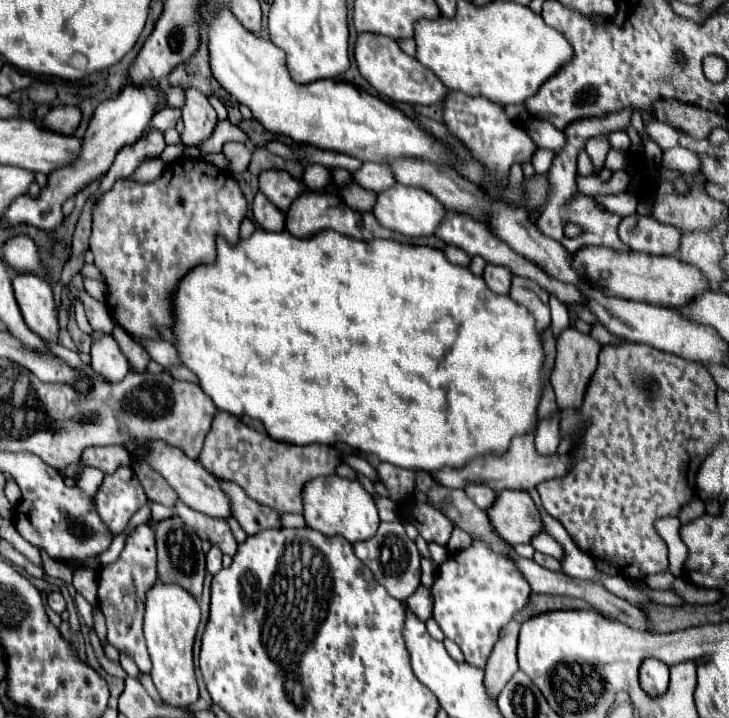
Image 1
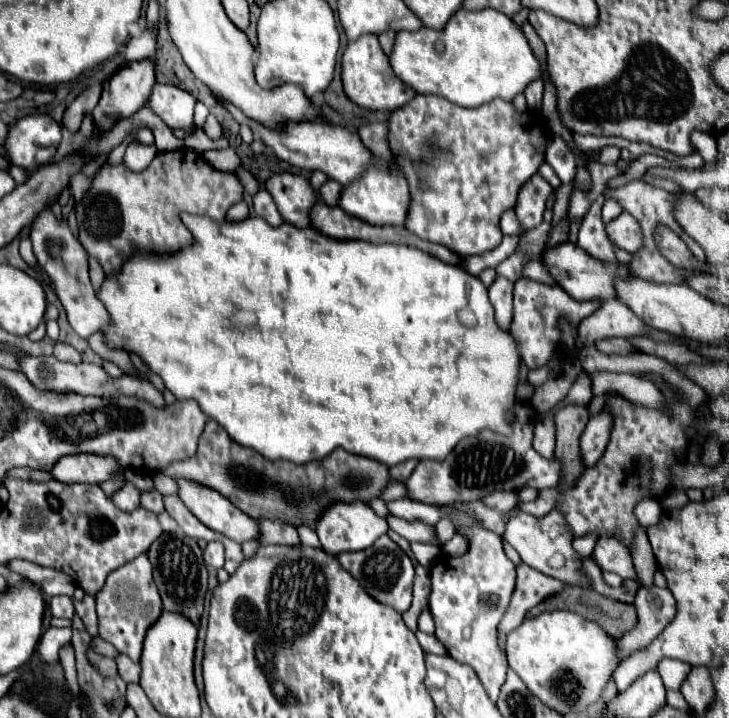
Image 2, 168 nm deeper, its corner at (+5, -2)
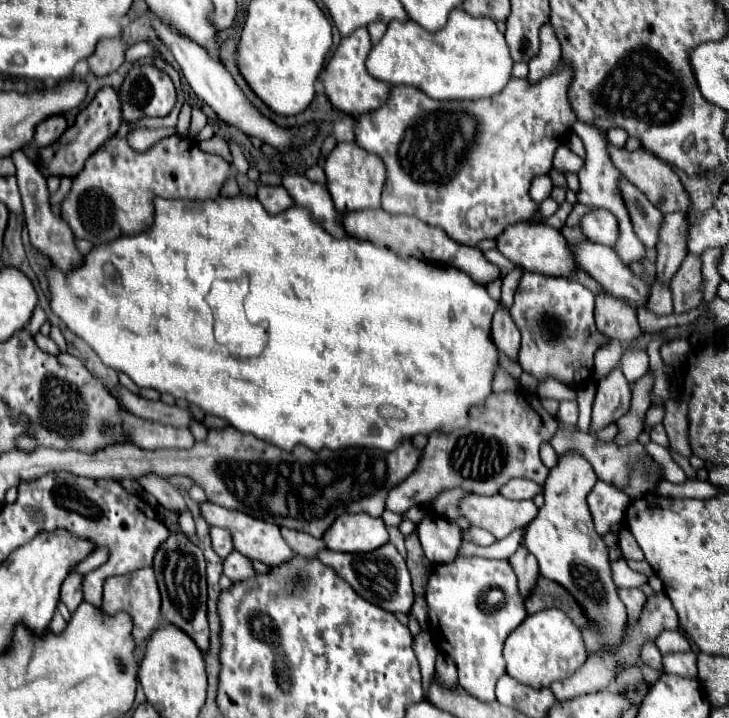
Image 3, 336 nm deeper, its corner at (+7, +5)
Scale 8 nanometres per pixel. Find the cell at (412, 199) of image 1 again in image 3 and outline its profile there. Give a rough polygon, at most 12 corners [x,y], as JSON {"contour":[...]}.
{"contour":[[356,143],[324,161],[340,213],[378,209],[386,167]]}

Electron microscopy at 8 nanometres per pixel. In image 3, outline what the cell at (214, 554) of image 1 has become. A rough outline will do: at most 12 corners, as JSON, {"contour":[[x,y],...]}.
{"contour":[[212,527],[212,547],[220,557],[234,551],[228,529]]}

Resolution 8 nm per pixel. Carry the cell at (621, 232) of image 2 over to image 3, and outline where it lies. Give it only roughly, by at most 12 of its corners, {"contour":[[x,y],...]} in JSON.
{"contour":[[606,209],[586,213],[580,231],[590,241],[614,245],[618,223]]}

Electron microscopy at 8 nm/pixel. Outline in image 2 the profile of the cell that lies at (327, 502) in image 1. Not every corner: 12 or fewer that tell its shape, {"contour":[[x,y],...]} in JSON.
{"contour":[[334,502],[316,534],[330,554],[364,550],[386,520],[364,502]]}

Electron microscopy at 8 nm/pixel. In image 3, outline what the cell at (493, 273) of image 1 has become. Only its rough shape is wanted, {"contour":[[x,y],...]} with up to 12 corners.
{"contour":[[498,307],[492,323],[494,345],[518,361],[520,333],[510,311]]}

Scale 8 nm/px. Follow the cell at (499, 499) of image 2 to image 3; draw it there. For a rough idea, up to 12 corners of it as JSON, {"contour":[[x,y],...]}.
{"contour":[[510,479],[500,493],[508,499],[534,499],[542,485]]}

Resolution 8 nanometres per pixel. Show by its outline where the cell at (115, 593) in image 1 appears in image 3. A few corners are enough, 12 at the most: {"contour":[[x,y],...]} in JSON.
{"contour":[[152,567],[104,583],[102,611],[126,611],[138,643],[160,621]]}

